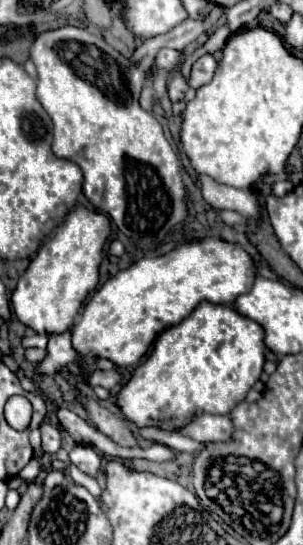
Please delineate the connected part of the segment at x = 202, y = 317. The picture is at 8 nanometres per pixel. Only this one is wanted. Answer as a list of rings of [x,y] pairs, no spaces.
[[[201,303],[179,325],[165,329],[143,365],[137,365],[131,379],[117,395],[125,419],[137,427],[159,427],[179,431],[193,421],[193,415],[227,415],[241,403],[255,385],[265,363],[263,331],[251,319],[241,319],[229,305]]]

